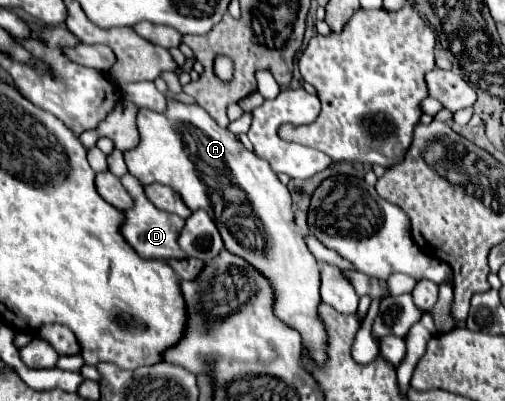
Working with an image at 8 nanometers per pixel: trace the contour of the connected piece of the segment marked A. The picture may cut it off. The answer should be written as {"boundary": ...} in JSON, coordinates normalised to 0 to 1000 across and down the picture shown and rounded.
{"boundary":[[[333,252],[329,277],[309,282],[301,272],[273,277],[273,332],[277,357],[265,372],[246,377],[246,401],[253,431],[265,436],[281,461],[321,456],[341,466],[360,501],[380,521],[404,521],[428,556],[444,616],[495,656],[515,676],[535,716],[543,716],[543,786],[586,820],[598,835],[598,870],[614,885],[626,915],[642,915],[650,895],[650,830],[642,800],[630,786],[634,761],[634,671],[622,636],[610,626],[598,581],[582,556],[582,521],[566,461],[558,461],[535,411],[507,392],[499,377],[483,372],[475,347],[424,307],[424,297],[396,262],[368,262],[352,252]]]}

